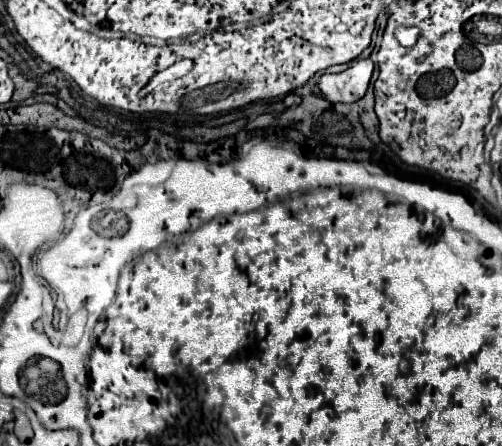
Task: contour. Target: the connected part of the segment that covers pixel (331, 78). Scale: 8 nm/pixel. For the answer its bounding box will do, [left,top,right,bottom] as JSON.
[318,59,374,103]

